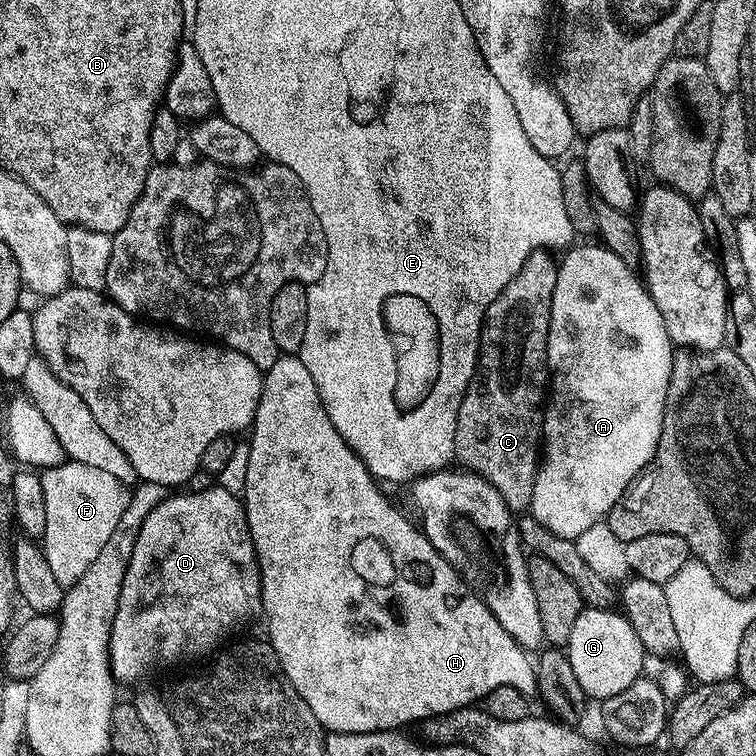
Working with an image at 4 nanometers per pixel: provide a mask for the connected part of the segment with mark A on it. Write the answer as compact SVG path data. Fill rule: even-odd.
M578 244L561 255L565 256L558 260L556 269L548 327L550 395L544 408L542 459L530 505L531 516L546 530L574 541L582 530L590 530L607 517L656 453L674 355L662 314L658 314L641 277L603 244Z

